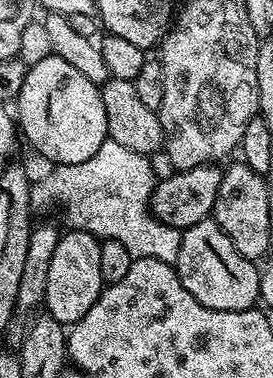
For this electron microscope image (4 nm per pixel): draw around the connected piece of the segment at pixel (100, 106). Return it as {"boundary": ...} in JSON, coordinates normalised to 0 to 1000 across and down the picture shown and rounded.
{"boundary":[[[212,146],[161,151],[103,180],[88,235],[59,265],[59,325],[73,357],[187,434],[322,426],[396,362],[396,320],[381,310],[381,267],[363,222],[322,214],[267,172]]]}

